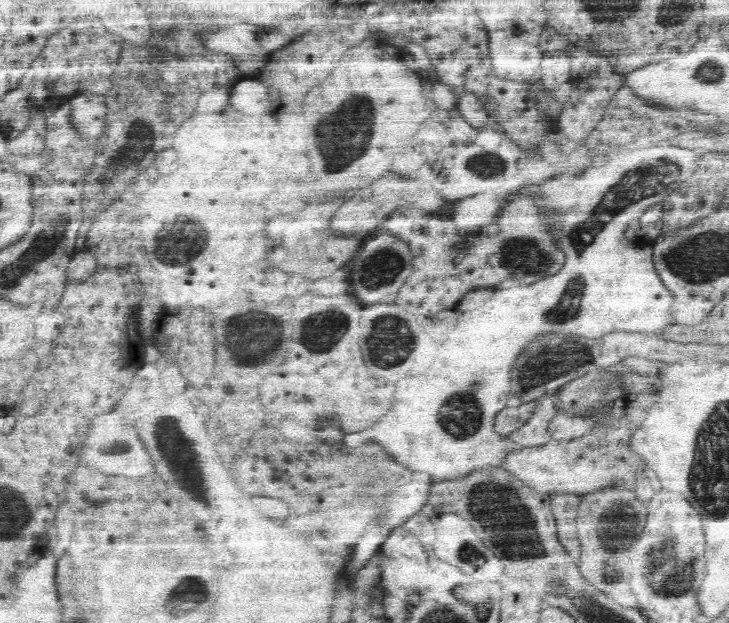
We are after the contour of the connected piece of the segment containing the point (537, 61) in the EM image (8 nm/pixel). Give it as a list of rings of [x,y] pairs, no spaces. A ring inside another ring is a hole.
[[[490,31],[489,41],[489,64],[497,76],[514,79],[523,75],[540,75],[545,52],[533,41],[531,33]]]

